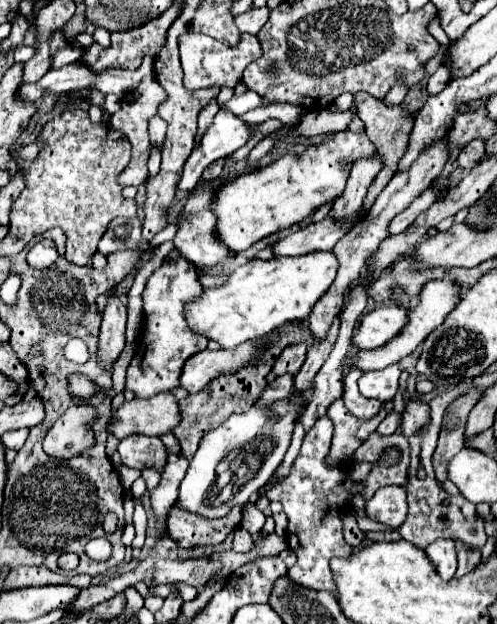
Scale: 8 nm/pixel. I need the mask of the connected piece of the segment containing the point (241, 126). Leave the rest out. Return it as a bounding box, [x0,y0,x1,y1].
[177,111,251,191]

